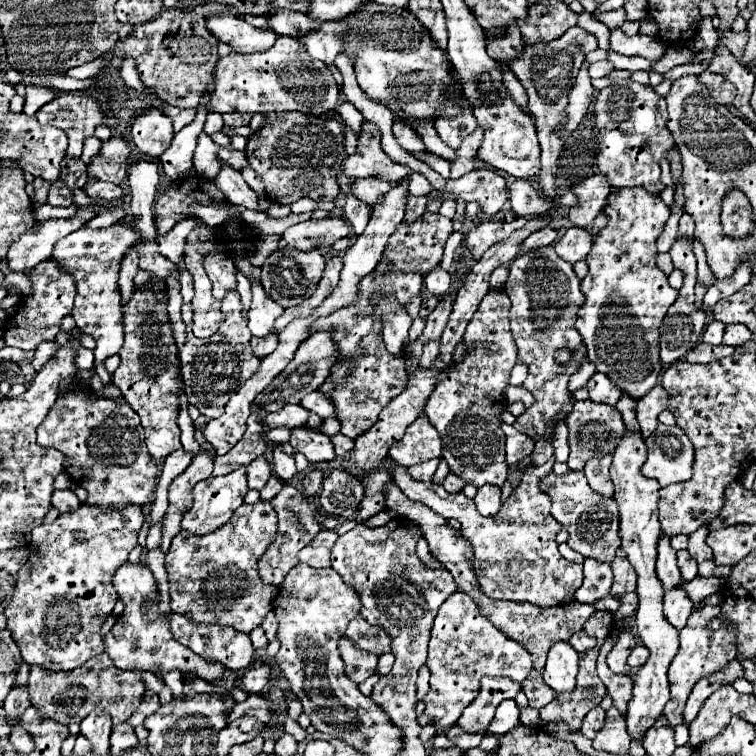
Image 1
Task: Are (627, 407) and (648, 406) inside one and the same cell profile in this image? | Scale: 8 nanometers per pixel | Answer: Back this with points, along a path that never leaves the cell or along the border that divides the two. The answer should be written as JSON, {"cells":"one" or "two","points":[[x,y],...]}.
{"cells":"two","points":[[638,400],[638,405],[636,406],[636,418],[639,422],[640,431]]}

